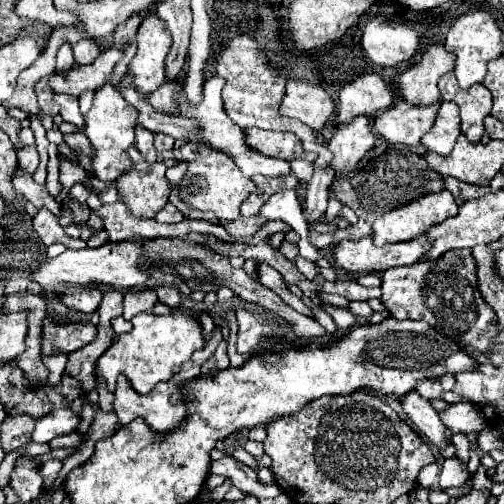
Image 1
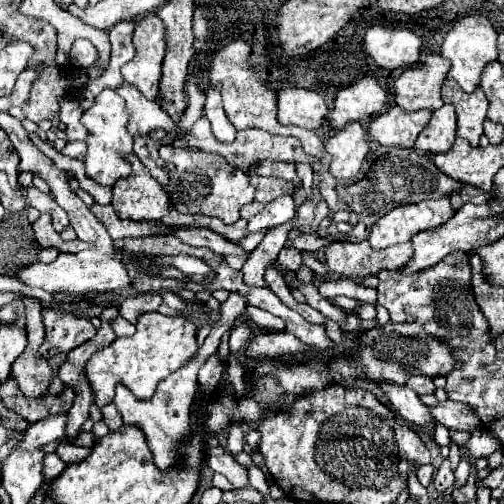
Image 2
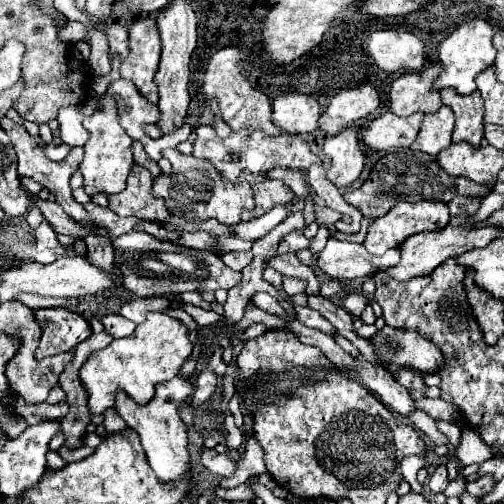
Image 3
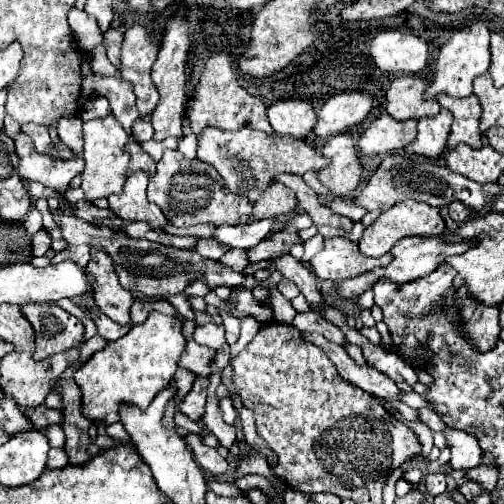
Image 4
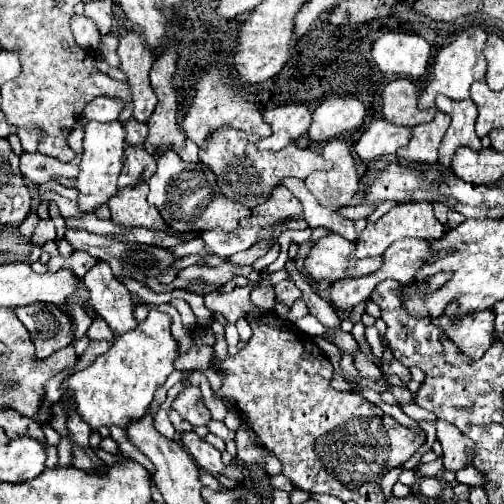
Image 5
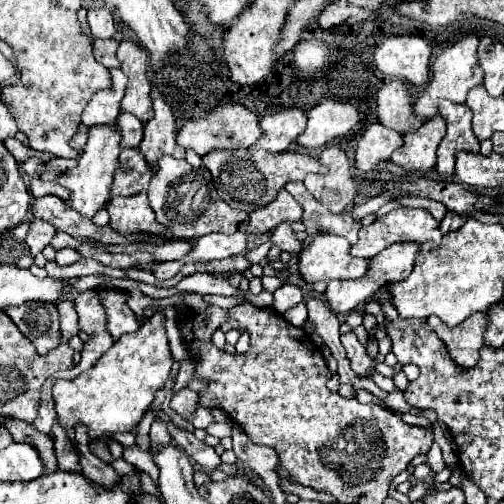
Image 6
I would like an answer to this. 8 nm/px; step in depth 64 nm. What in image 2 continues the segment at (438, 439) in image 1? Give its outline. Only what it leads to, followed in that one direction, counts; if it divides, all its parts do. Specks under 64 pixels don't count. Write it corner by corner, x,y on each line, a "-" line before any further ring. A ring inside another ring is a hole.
380,382
380,390
382,390
384,402
394,406
394,410
404,420
422,426
428,434
434,432
434,424
436,422
434,422
430,410
420,402
420,398
418,398
418,394
414,390
406,388
406,386
390,384
390,382

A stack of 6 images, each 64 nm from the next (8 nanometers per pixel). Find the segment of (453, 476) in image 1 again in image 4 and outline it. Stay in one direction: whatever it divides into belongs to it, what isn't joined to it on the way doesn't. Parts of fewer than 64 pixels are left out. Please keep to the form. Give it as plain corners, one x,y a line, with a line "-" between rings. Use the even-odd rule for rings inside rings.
436,472
436,474
426,474
424,478
424,488
430,496
438,496
446,490
446,476
442,472

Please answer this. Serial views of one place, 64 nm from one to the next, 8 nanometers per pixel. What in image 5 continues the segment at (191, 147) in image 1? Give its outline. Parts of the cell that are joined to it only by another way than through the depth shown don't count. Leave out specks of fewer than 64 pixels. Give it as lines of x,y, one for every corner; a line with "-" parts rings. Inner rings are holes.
168,150
158,158
158,170
148,182
150,194
148,202
158,208
166,226
176,232
208,232
208,230
226,230
232,232
238,228
240,218
250,216
250,210
242,204
220,196
216,176
202,162
190,164
184,162
176,152

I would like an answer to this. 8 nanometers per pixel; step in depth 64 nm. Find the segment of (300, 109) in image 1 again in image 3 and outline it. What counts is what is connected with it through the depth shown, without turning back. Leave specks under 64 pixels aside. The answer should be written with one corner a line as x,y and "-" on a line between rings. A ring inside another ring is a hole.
280,94
272,102
272,122
288,134
310,134
316,130
320,118
320,104
316,96

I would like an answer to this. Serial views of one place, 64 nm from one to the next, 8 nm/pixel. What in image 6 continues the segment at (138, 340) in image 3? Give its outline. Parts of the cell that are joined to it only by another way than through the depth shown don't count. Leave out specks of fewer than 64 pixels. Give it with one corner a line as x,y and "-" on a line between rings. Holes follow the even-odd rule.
156,312
140,326
140,330
124,334
118,342
114,342
112,348
78,378
56,380
52,394
56,400
58,424
66,430
72,446
76,446
76,424
88,426
90,440
110,440
110,436
118,432
132,432
152,404
156,390
160,390
168,380
172,362
174,360
164,332
164,316

